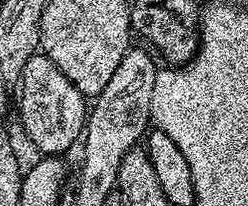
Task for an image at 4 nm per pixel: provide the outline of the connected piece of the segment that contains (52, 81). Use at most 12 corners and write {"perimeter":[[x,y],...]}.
{"perimeter":[[42,52],[20,77],[20,122],[41,155],[81,141],[86,98]]}

